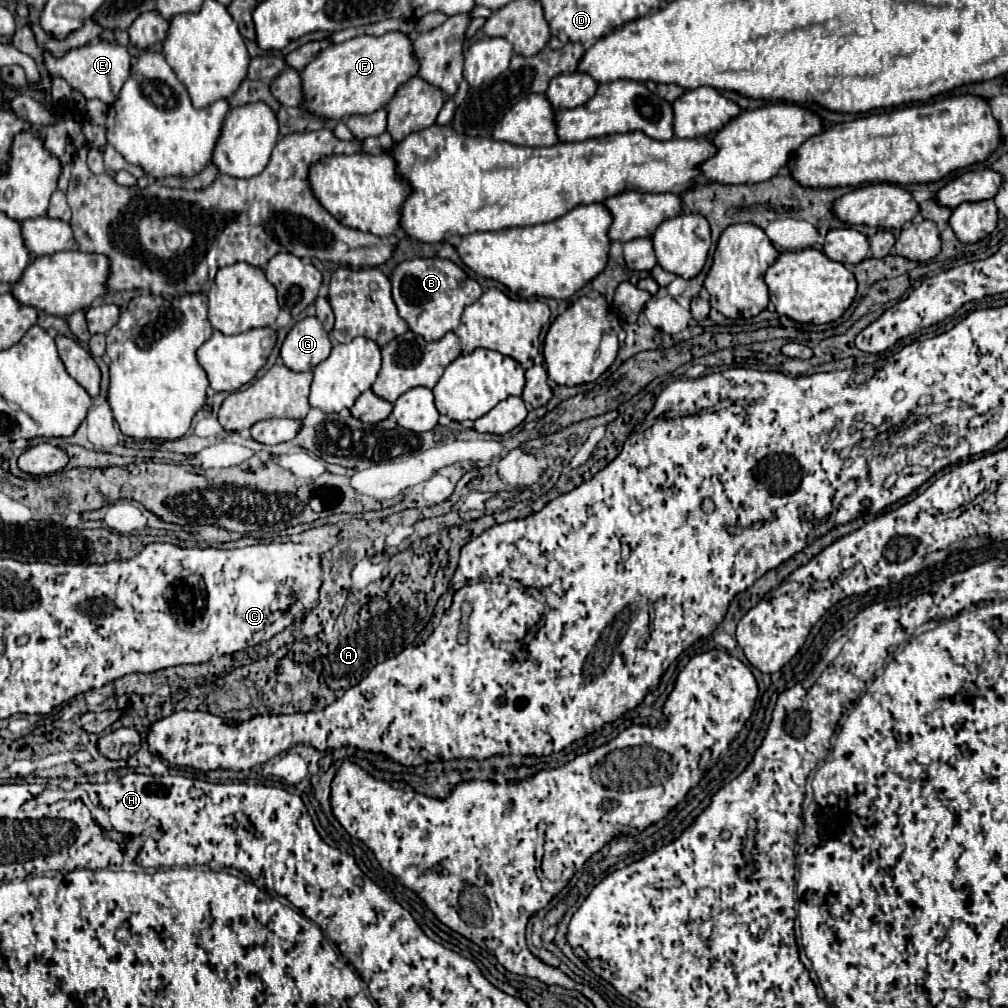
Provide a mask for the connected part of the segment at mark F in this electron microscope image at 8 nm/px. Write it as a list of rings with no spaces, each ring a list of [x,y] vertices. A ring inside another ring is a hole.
[[[393,31],[381,37],[361,35],[329,45],[301,71],[301,109],[315,117],[333,121],[341,121],[359,113],[373,113],[379,107],[385,107],[395,91],[409,77],[413,77],[417,69],[419,67],[413,57],[411,39],[403,33]]]

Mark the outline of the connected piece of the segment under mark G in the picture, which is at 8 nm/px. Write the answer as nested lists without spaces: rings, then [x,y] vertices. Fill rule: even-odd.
[[[305,317],[287,333],[281,359],[291,371],[313,371],[331,353],[331,337],[317,317]]]

